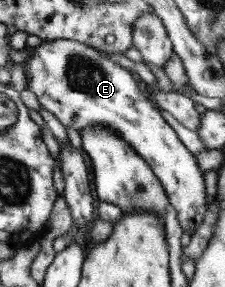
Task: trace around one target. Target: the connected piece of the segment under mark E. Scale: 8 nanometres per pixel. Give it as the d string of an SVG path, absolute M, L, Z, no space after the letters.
M59 39L55 41L43 40L37 48L26 46L25 73L29 81L28 89L32 91L40 105L54 113L63 125L72 127L81 133L82 129L91 126L105 126L120 133L143 156L143 159L151 165L154 175L157 176L166 189L170 204L177 212L177 219L185 231L196 232L205 222L208 213L208 191L206 176L199 161L192 151L181 141L175 128L153 106L153 102L147 98L146 87L143 87L135 77L133 71L123 69L121 65L114 63L101 50L95 49L81 41L74 39Z

